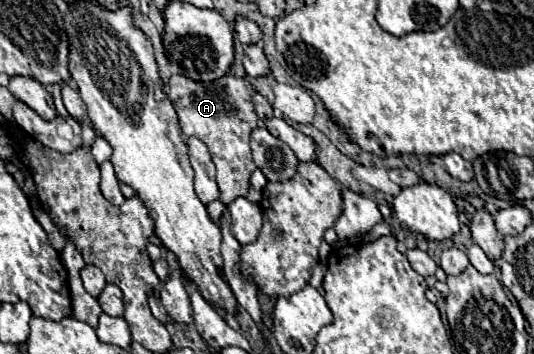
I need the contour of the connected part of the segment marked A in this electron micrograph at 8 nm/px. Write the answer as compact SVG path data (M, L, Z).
M174 74L168 82L168 98L178 114L178 124L184 136L202 140L216 166L216 182L220 188L218 200L228 206L238 196L248 196L250 176L256 170L250 152L250 132L256 126L256 112L250 102L254 88L248 88L242 78L222 76L214 82L194 82L186 76Z

